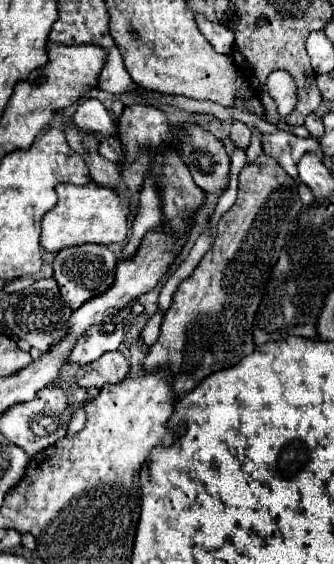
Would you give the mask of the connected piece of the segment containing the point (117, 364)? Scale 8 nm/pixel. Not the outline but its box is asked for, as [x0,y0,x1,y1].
[75,351,129,389]

